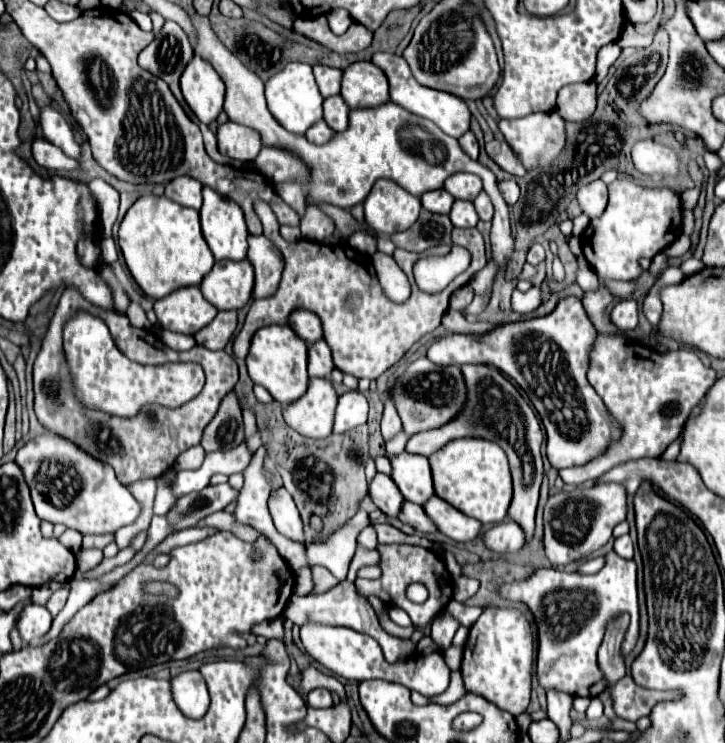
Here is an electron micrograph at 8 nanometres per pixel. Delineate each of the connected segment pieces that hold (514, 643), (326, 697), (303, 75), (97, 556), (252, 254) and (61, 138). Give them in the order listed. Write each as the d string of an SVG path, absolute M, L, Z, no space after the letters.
M487 608L471 626L465 644L461 674L465 692L481 696L513 716L525 712L531 696L533 672L533 630L531 624L517 610Z
M315 688L307 696L309 706L313 708L328 708L333 706L332 694L327 688Z
M291 62L281 72L271 76L265 82L265 98L275 120L293 134L305 134L317 120L323 120L323 96L313 80L313 70L309 64Z
M81 550L77 554L77 570L79 572L89 572L95 566L99 566L103 560L103 552L101 550Z
M249 236L247 258L255 268L253 298L273 296L279 288L279 280L283 272L281 252L265 236Z
M51 104L41 108L41 128L43 128L43 136L51 144L59 146L69 158L75 160L81 158L81 146L75 142L65 116L59 110L55 110Z

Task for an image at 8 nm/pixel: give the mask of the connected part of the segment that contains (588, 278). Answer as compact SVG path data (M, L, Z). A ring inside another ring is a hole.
M583 254L575 256L577 260L577 282L583 290L595 290L597 288L597 276L595 272L589 268L589 262L585 260Z

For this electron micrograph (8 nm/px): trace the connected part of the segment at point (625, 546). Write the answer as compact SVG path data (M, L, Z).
M629 534L619 536L619 538L615 540L615 552L617 552L621 558L633 558L633 542L631 542Z

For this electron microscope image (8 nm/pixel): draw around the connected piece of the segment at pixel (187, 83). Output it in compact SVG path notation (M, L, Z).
M195 56L185 68L181 76L181 92L203 124L211 124L223 110L225 84L213 66L199 56Z

